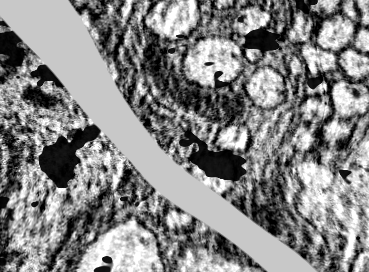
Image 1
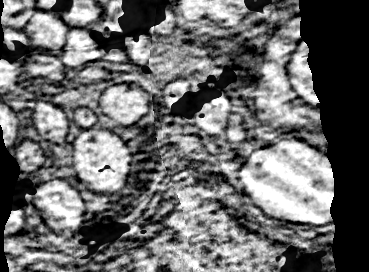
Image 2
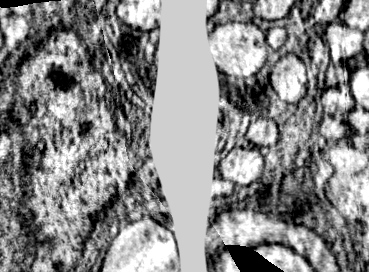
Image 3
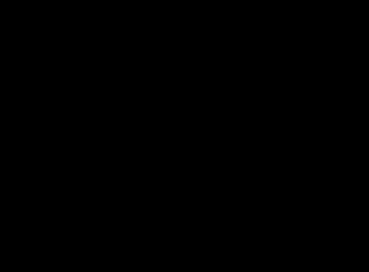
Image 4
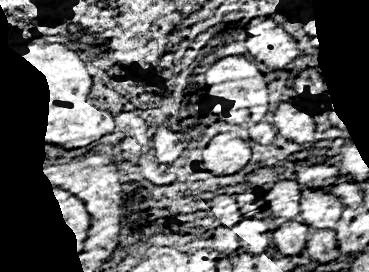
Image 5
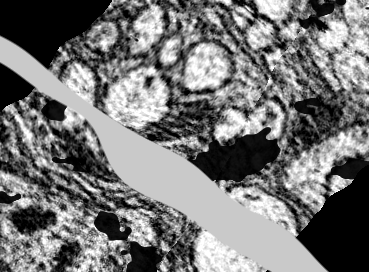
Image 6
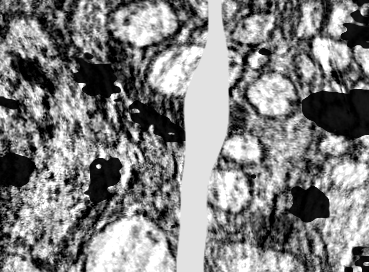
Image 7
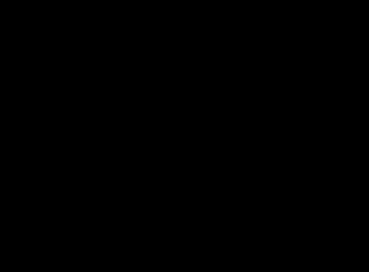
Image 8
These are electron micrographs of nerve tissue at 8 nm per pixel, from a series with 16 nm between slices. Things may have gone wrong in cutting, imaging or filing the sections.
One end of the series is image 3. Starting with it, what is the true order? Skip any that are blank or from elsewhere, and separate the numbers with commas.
3, 1, 2, 7, 6, 5

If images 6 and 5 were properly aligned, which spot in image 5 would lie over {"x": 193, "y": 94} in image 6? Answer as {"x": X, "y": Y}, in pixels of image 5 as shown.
{"x": 212, "y": 136}

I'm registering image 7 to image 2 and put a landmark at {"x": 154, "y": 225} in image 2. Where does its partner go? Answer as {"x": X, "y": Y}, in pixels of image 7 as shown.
{"x": 118, "y": 121}

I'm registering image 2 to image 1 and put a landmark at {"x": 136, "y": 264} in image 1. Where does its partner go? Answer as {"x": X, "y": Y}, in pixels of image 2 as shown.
{"x": 283, "y": 167}

